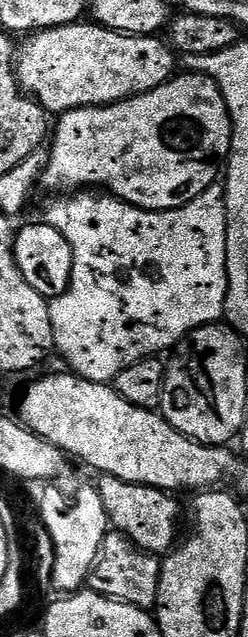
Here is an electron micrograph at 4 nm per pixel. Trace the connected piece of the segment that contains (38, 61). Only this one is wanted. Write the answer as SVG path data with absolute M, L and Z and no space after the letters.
M99 24L84 25L55 26L33 33L25 41L29 42L19 47L18 77L23 93L39 102L49 115L59 116L83 106L109 106L112 102L123 102L126 98L150 92L175 75L175 51L163 39L142 34L120 34Z

